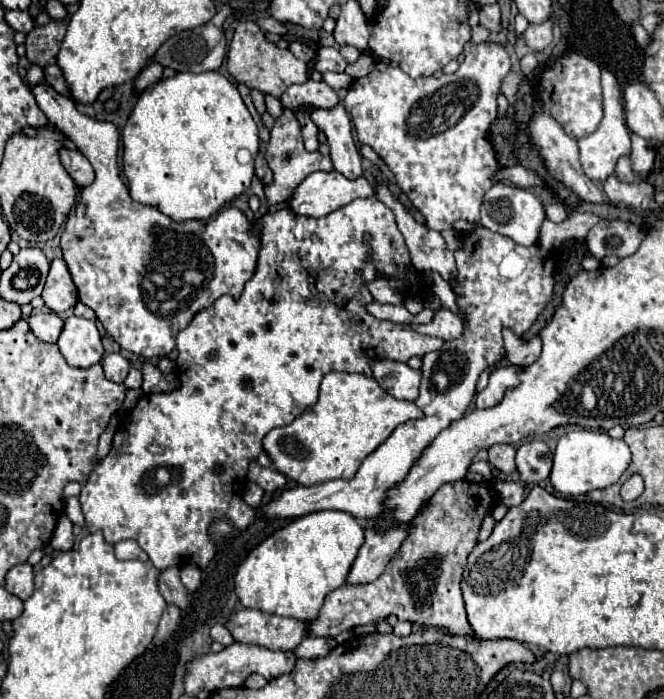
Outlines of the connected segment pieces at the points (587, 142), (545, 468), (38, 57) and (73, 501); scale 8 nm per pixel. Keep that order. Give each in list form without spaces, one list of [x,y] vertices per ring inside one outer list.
[[[602,67],[602,91],[604,91],[604,119],[592,135],[578,139],[580,163],[582,163],[584,173],[592,181],[600,181],[600,183],[606,181],[606,177],[610,177],[614,173],[614,165],[616,165],[618,157],[630,153],[630,131],[628,131],[628,125],[626,125],[626,117],[624,117],[622,91],[618,87],[618,81],[616,81],[614,73],[606,67]]]
[[[530,441],[516,451],[516,465],[520,479],[526,485],[538,485],[550,475],[552,451],[544,441]]]
[[[68,19],[50,21],[42,27],[36,27],[26,37],[26,57],[30,63],[44,67],[46,63],[56,63],[56,53],[66,33]]]
[[[78,497],[66,499],[66,517],[68,517],[74,525],[84,525],[84,515],[82,515],[82,511],[80,511],[80,501],[78,501]]]

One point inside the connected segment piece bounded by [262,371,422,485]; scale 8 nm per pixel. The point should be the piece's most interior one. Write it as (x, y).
(353, 416)

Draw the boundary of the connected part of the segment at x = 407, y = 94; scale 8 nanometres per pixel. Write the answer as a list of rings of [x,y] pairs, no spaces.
[[[468,41],[464,45],[464,63],[458,67],[456,73],[452,75],[440,75],[440,77],[418,77],[418,79],[412,79],[408,77],[400,67],[396,65],[384,65],[384,63],[378,63],[374,67],[374,71],[370,71],[366,77],[360,77],[360,79],[354,79],[354,83],[350,85],[342,105],[344,109],[350,113],[350,117],[354,117],[354,127],[356,127],[356,133],[358,133],[358,141],[362,145],[370,145],[384,161],[386,165],[392,169],[392,173],[396,175],[396,181],[398,181],[398,187],[408,195],[408,199],[412,201],[412,205],[424,215],[426,219],[426,227],[428,229],[434,229],[434,231],[444,231],[444,229],[452,229],[452,223],[458,221],[458,219],[464,219],[464,221],[470,221],[470,223],[476,223],[480,219],[480,205],[482,205],[482,197],[484,193],[492,187],[492,173],[498,169],[498,159],[496,159],[496,153],[490,145],[490,141],[486,141],[486,131],[490,127],[490,123],[494,121],[496,117],[496,97],[500,93],[500,83],[502,79],[506,77],[508,69],[510,69],[510,57],[508,53],[504,51],[502,45],[498,43],[472,43]]]

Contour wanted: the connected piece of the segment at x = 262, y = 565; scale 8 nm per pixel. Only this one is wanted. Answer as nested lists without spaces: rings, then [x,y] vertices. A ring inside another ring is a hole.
[[[316,511],[294,519],[248,553],[236,573],[236,595],[248,609],[292,619],[314,619],[324,597],[338,589],[364,543],[358,519],[344,511]]]

